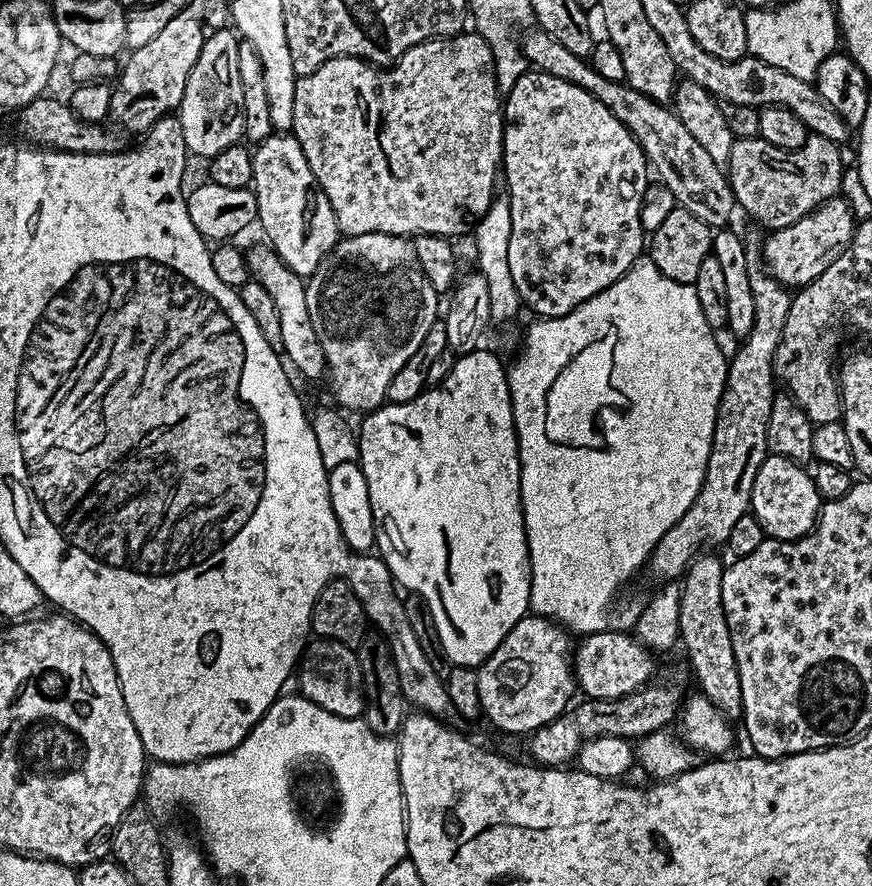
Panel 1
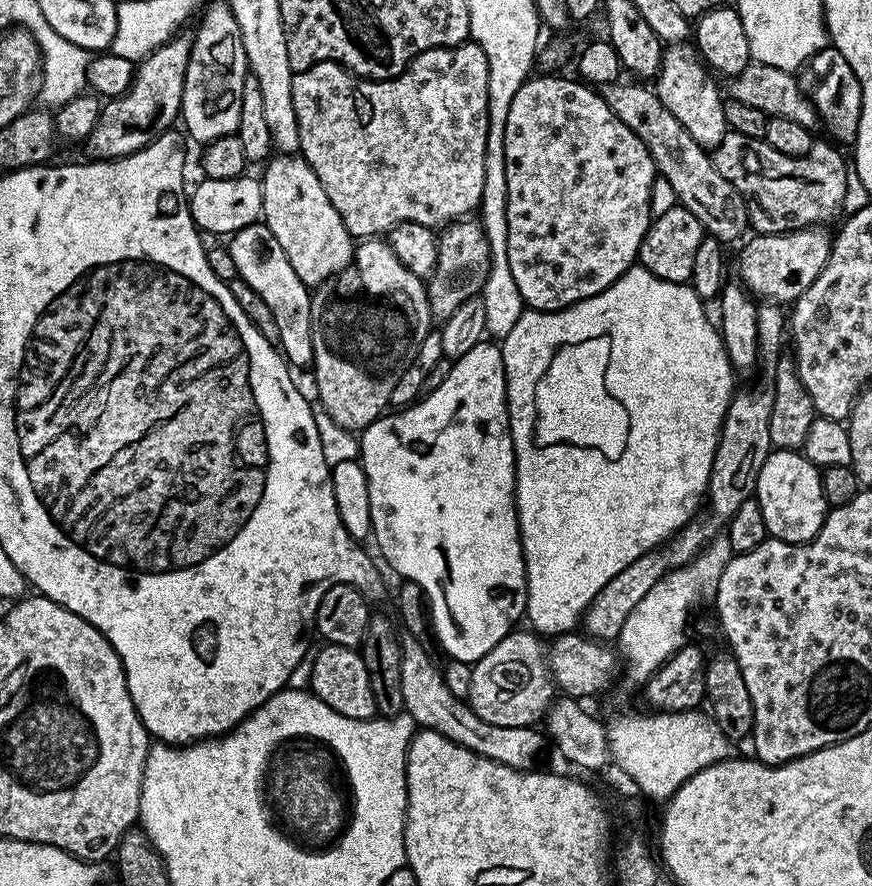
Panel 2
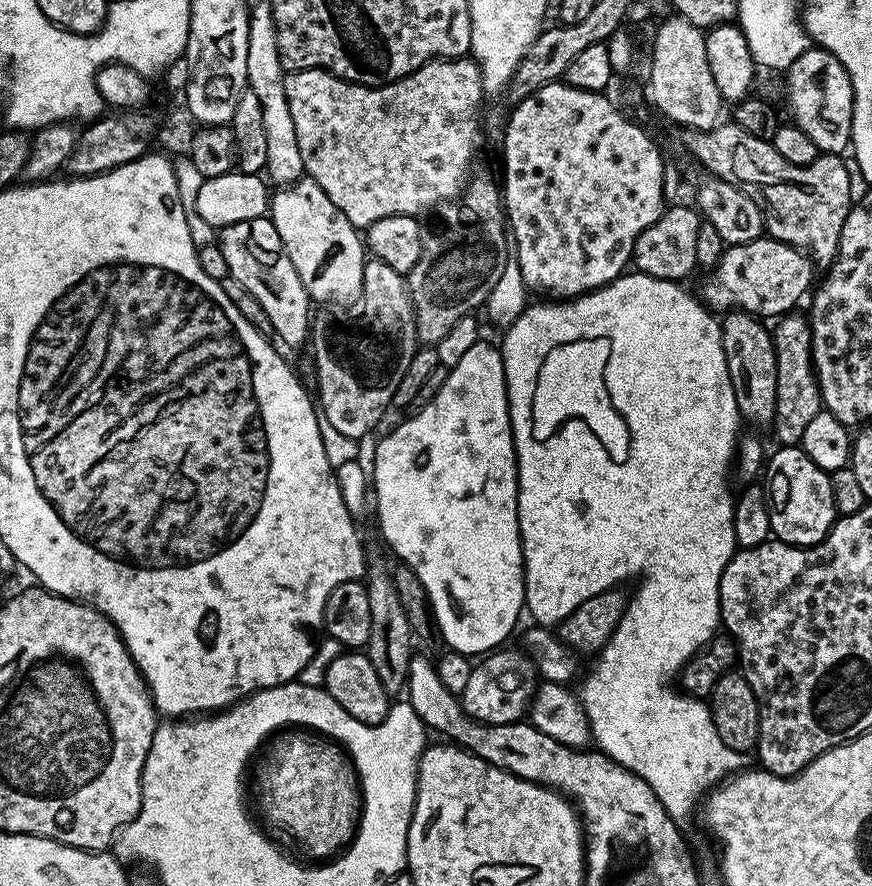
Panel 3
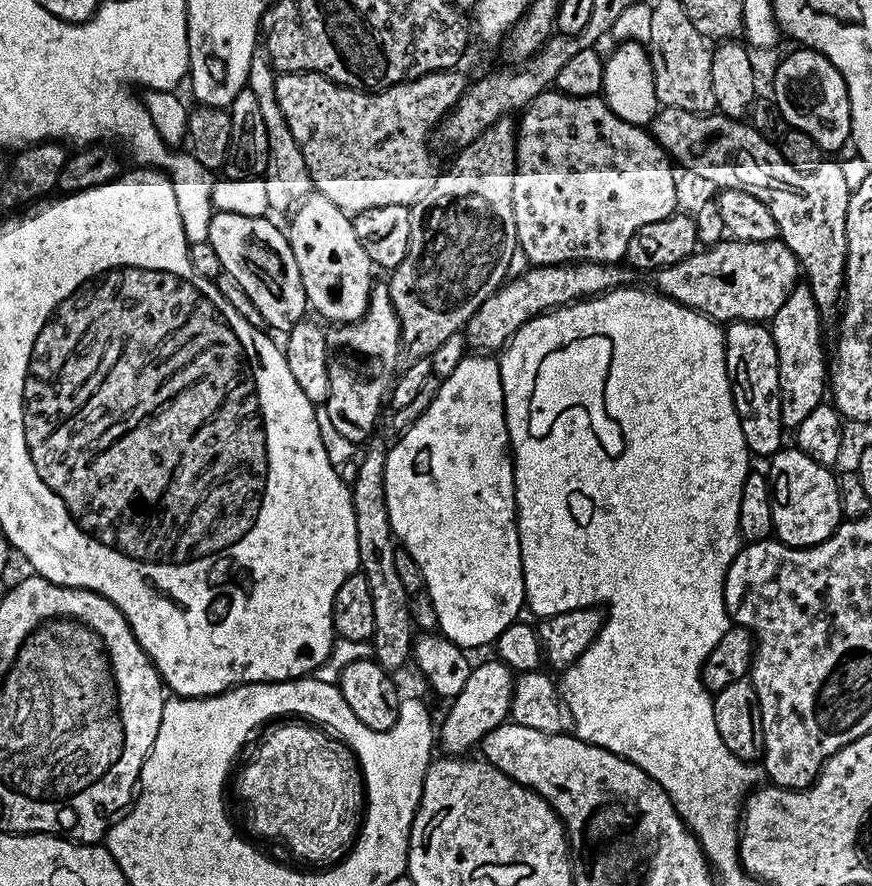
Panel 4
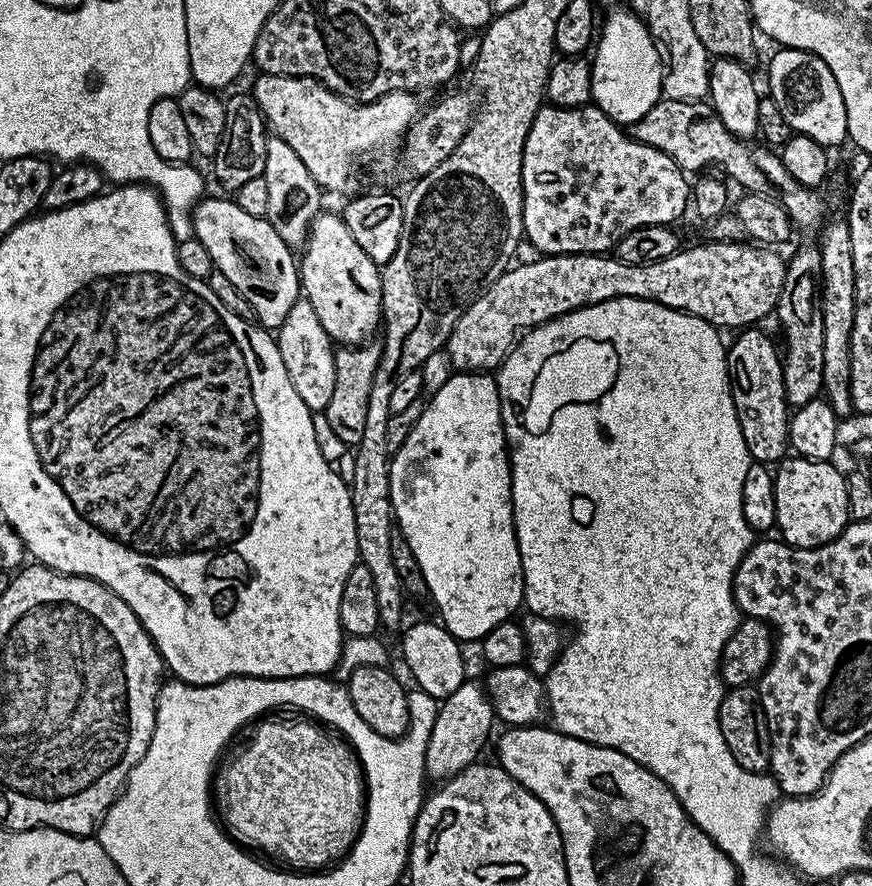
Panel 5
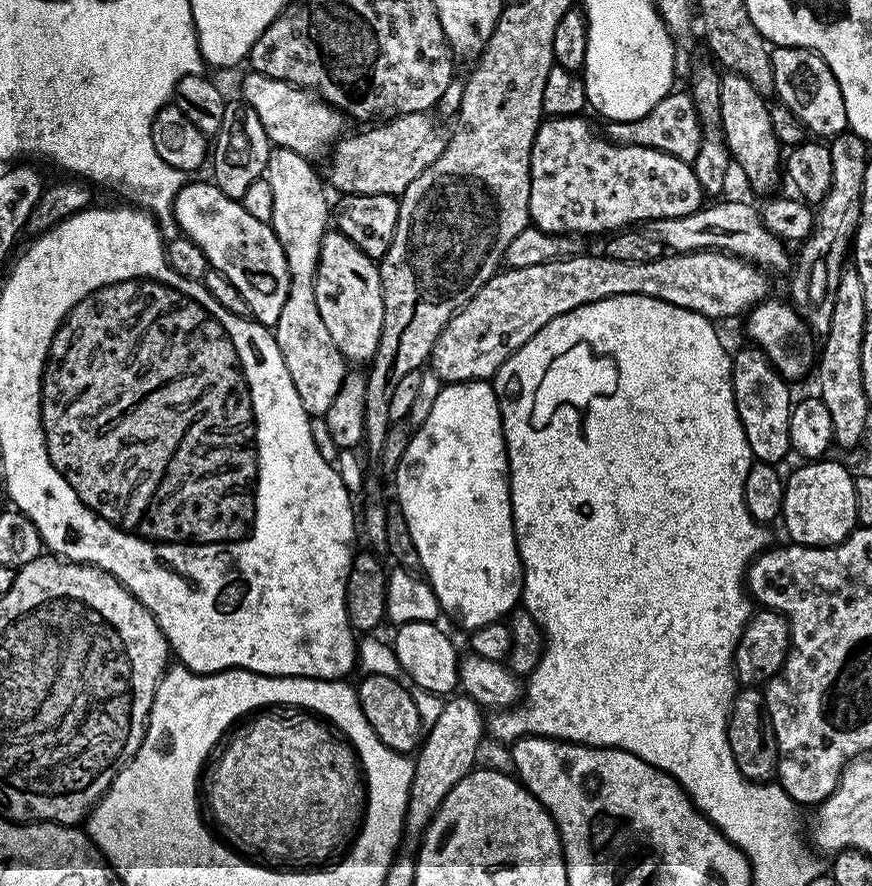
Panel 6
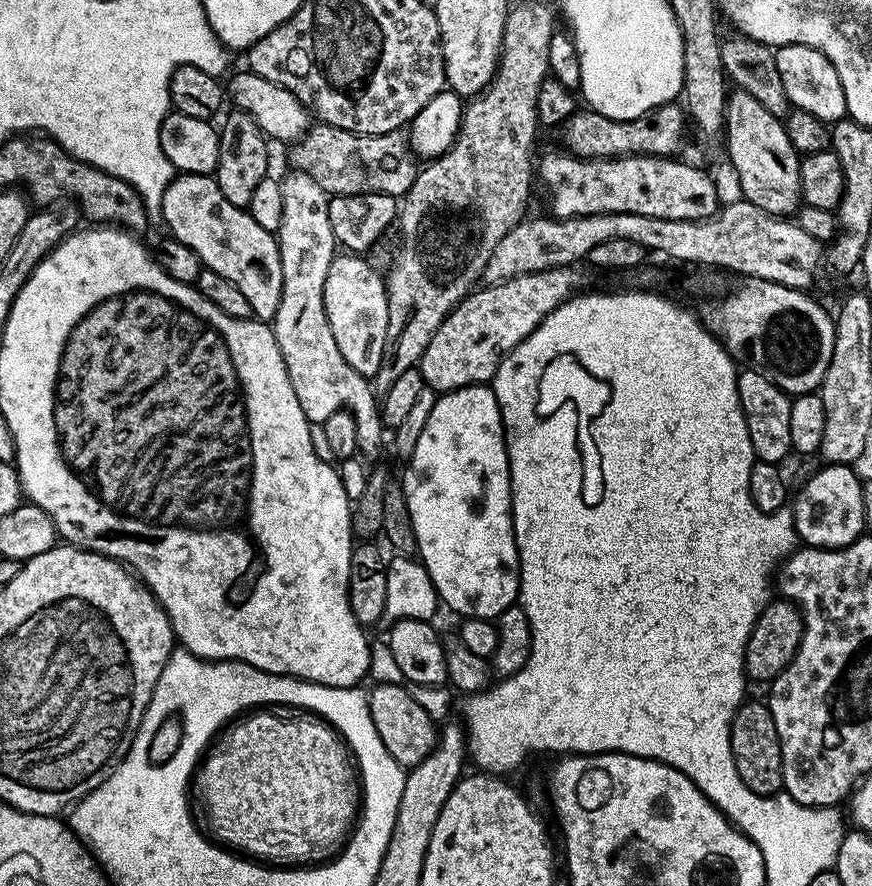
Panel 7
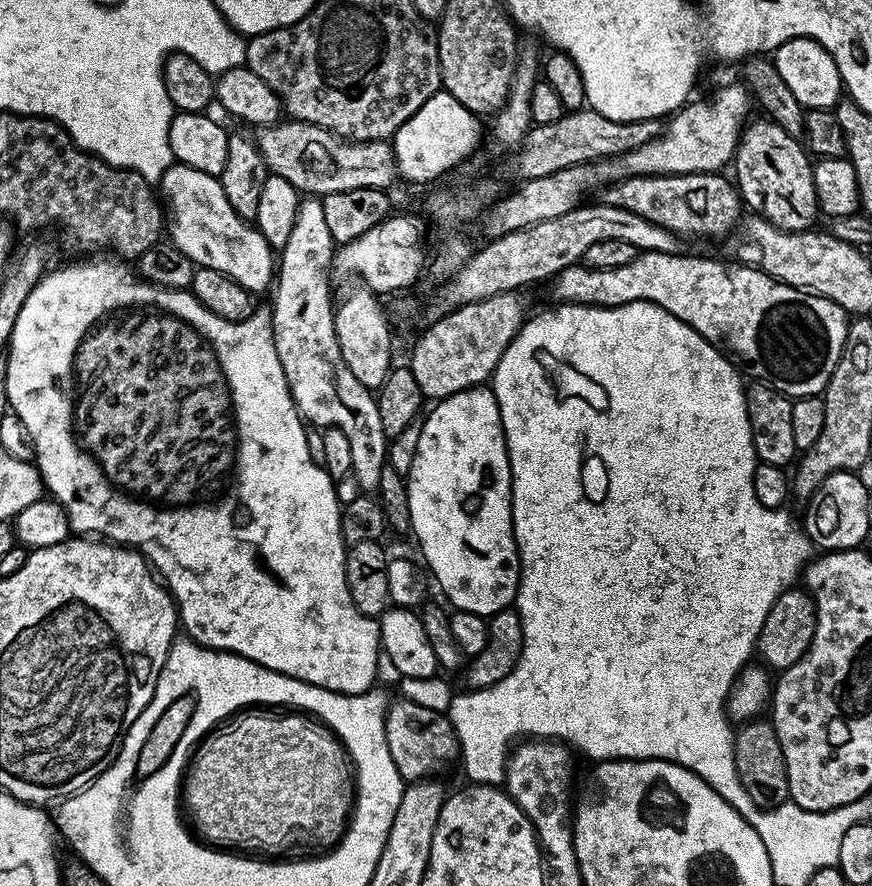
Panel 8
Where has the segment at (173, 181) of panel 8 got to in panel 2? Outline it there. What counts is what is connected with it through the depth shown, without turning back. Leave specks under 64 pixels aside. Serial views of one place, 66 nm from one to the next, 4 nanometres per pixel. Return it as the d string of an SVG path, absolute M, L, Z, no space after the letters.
M257 222L232 233L226 246L234 258L239 279L245 280L258 293L258 298L270 306L274 322L278 322L279 351L293 369L307 369L312 363L312 297L309 285L294 274L294 266L286 258L286 250L278 246L278 238L270 234L268 225Z

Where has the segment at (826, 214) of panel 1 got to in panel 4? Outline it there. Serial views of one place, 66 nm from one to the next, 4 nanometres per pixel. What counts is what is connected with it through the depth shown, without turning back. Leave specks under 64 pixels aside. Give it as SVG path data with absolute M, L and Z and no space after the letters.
M725 238L719 244L682 258L682 262L674 262L674 266L655 269L654 276L655 291L661 296L677 300L682 306L701 312L711 320L768 322L782 310L782 302L786 302L788 295L796 289L802 269L796 255L779 238L766 242Z

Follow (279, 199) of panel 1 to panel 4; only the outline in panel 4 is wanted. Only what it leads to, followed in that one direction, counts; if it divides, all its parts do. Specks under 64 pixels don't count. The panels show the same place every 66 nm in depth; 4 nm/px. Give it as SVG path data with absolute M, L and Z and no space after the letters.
M312 194L292 214L286 235L294 250L294 262L298 262L298 274L302 274L302 286L311 311L332 320L328 322L333 325L362 318L372 297L374 265L354 234L349 213L334 206L330 198Z

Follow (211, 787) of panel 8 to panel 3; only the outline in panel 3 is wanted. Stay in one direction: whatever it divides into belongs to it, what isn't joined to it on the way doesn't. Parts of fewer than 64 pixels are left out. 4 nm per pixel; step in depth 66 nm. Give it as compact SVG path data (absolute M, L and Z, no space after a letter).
M300 730L276 739L256 772L256 792L265 818L285 828L312 856L332 858L343 853L362 815L362 789L351 756L339 743Z

